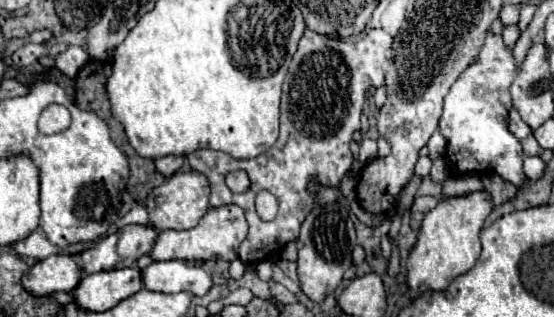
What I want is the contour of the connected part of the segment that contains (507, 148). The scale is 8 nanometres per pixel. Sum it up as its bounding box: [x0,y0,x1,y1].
[440,33,526,187]

